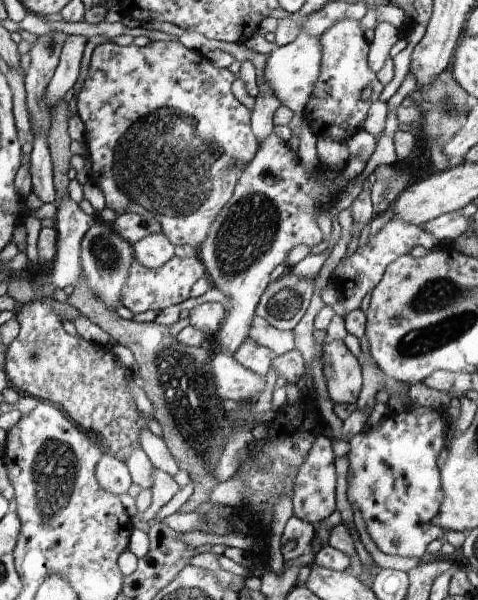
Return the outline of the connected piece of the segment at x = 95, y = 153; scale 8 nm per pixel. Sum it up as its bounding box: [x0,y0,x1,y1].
[76,41,257,247]

